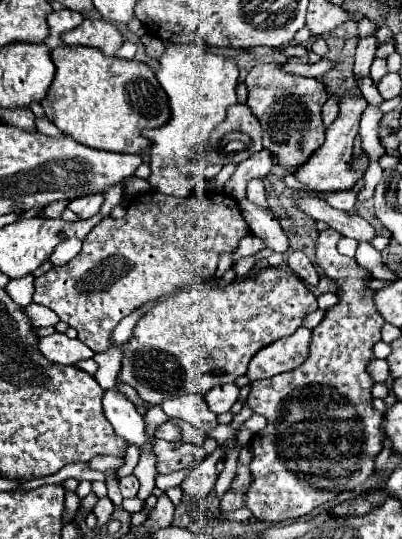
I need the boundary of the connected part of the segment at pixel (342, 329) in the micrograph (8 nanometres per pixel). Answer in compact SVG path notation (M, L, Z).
M326 229L316 241L316 263L322 273L338 283L340 305L328 309L322 323L314 329L314 339L310 345L310 359L288 373L260 379L250 383L248 405L254 413L268 419L268 427L252 437L250 447L254 449L254 459L250 463L252 485L246 495L246 507L254 513L258 521L282 523L310 515L318 507L332 503L338 495L358 491L374 475L374 459L384 447L386 431L382 425L384 415L372 405L372 385L374 379L368 373L368 363L374 359L374 343L382 339L382 317L374 307L374 291L368 289L368 271L362 269L354 259L344 257L336 251L336 243L342 235L334 229Z

